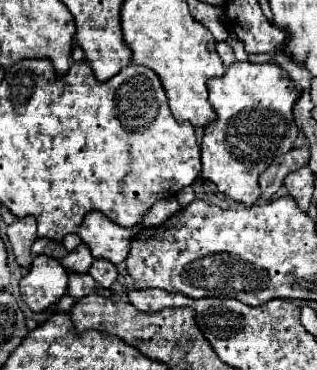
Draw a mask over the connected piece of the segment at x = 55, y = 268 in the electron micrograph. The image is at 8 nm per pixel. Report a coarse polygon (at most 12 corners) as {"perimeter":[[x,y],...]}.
{"perimeter":[[34,257],[20,279],[32,311],[54,305],[68,271],[52,257]]}

